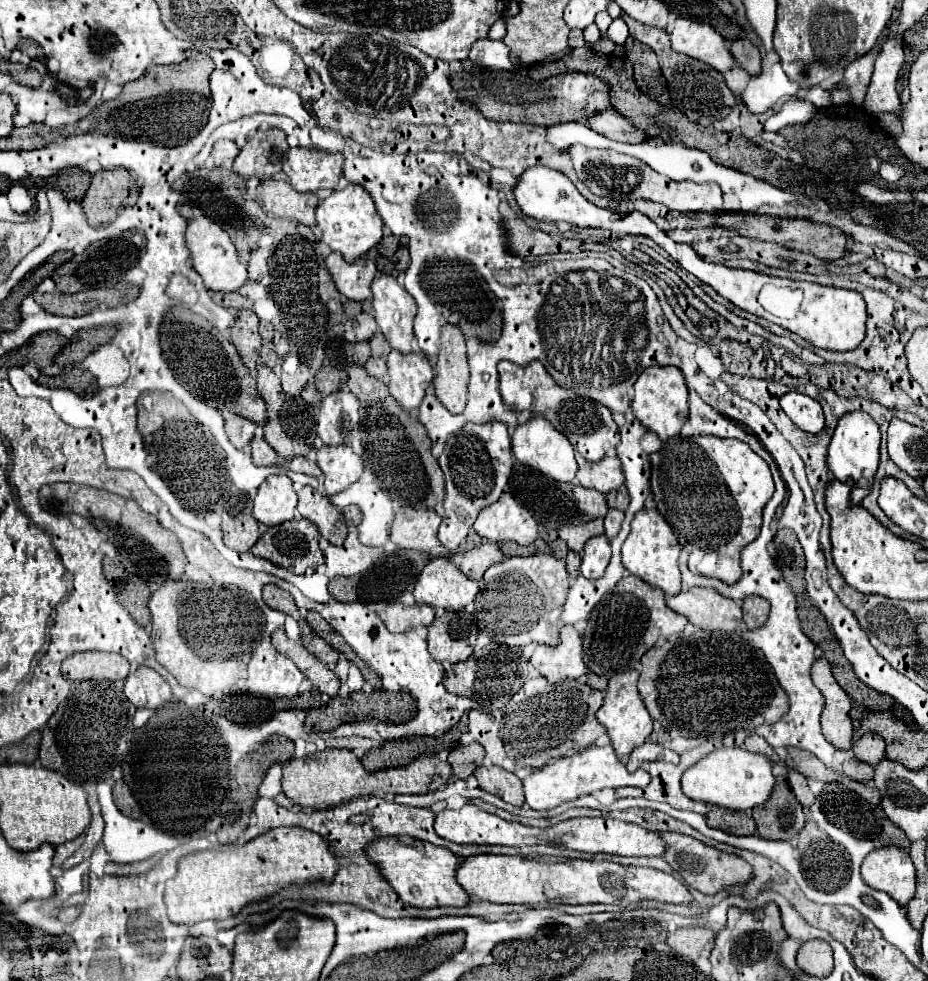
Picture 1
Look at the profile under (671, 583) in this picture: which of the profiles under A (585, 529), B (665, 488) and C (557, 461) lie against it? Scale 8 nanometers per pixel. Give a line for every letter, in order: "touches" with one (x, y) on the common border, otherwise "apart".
A: apart
B: touches (670, 527)
C: apart

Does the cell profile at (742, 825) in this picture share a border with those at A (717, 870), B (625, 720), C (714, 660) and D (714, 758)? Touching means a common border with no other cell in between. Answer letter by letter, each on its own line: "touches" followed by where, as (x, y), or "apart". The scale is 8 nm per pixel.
A: apart
B: apart
C: apart
D: touches (730, 809)

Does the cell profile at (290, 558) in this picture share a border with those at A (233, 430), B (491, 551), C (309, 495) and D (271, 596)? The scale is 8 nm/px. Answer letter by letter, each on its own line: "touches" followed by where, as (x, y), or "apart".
A: apart
B: apart
C: touches (311, 522)
D: apart

